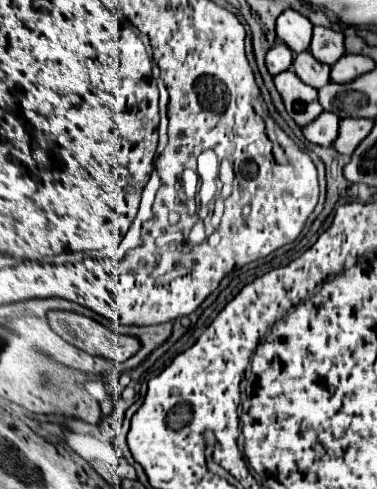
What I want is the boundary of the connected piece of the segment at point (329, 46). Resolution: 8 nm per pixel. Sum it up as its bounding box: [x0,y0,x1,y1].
[309,28,345,66]

